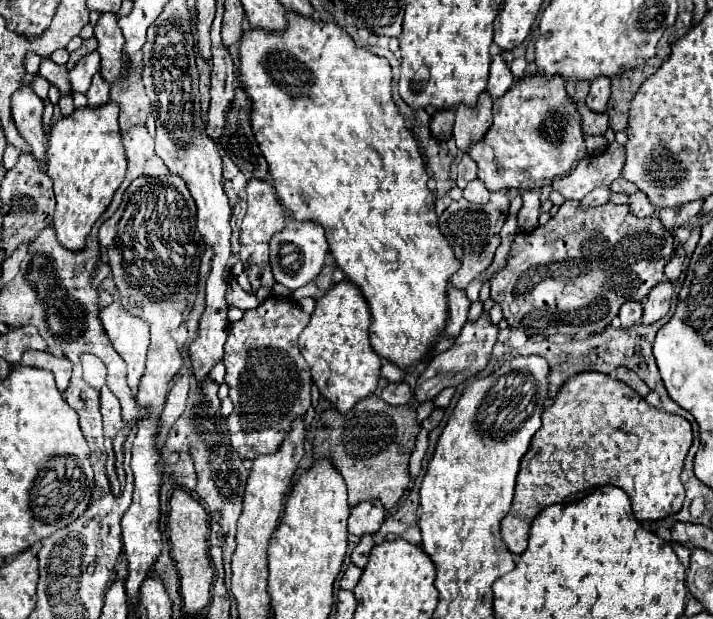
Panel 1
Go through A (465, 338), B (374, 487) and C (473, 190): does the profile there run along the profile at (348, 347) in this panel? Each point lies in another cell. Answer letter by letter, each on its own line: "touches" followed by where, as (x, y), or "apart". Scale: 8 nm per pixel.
A: apart
B: touches (352, 407)
C: apart

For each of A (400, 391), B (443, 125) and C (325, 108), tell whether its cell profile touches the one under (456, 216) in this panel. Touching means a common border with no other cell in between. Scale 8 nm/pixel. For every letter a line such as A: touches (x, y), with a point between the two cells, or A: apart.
A: apart
B: apart
C: touches (450, 248)

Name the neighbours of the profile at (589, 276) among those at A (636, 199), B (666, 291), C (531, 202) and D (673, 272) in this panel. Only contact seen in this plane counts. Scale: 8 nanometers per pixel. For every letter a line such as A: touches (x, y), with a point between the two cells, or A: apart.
A: touches (636, 215)
B: touches (651, 288)
C: touches (529, 231)
D: touches (666, 263)

